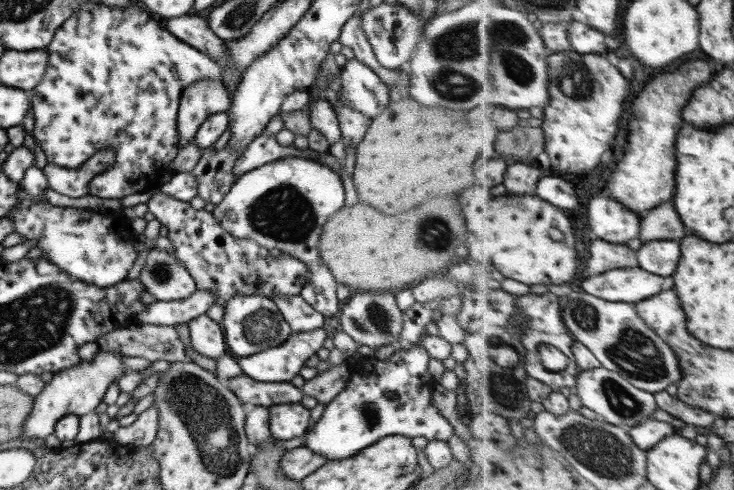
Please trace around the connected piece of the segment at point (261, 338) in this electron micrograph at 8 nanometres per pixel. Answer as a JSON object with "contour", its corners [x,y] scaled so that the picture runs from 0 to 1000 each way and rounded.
{"contour":[[[317,604],[307,616],[304,653],[298,657],[309,720],[324,729],[342,727],[349,718],[380,708],[394,690],[396,673],[380,637],[376,620],[358,604]]]}

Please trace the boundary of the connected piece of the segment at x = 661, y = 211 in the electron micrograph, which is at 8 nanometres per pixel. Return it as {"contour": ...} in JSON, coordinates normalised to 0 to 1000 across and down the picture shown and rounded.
{"contour":[[[917,416],[898,418],[877,439],[875,476],[871,488],[884,494],[892,488],[931,490],[940,473],[931,461],[931,449],[922,437],[922,424]]]}

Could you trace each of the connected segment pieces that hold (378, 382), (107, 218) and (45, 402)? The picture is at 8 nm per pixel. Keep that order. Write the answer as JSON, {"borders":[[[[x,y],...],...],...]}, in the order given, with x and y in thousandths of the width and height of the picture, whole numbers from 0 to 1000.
{"borders":[[[[572,700],[557,714],[540,710],[527,735],[496,731],[467,796],[447,820],[426,871],[416,880],[413,908],[446,939],[475,935],[523,890],[576,890],[583,900],[608,900],[617,884],[609,855],[587,824],[593,778],[582,759],[584,727]]],[[[26,388],[20,402],[20,418],[8,445],[16,455],[18,476],[26,478],[31,494],[45,494],[45,502],[53,506],[56,527],[64,527],[64,535],[69,535],[97,567],[127,580],[132,588],[146,588],[168,573],[173,551],[187,524],[187,510],[183,504],[187,494],[185,480],[177,469],[177,449],[165,431],[138,433],[116,424],[72,420],[65,412],[48,414],[34,390]]],[[[134,714],[128,731],[121,739],[108,739],[105,745],[80,755],[59,786],[53,804],[45,810],[45,831],[37,847],[37,857],[31,859],[31,876],[25,894],[29,898],[45,898],[45,894],[60,896],[72,884],[72,869],[80,853],[93,845],[110,849],[127,843],[129,829],[139,818],[140,804],[151,780],[170,765],[170,751],[166,739],[168,720],[162,716]]]]}

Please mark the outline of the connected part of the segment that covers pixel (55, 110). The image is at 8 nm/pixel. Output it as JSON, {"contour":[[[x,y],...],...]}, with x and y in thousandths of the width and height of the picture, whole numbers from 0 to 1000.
{"contour":[[[116,2],[75,61],[61,100],[64,143],[38,200],[45,224],[46,290],[61,316],[64,337],[94,347],[106,345],[136,306],[154,304],[155,335],[120,371],[121,396],[132,404],[162,406],[217,384],[217,367],[241,310],[237,249],[248,186],[270,165],[305,167],[296,118],[266,102],[217,55],[191,10],[154,16]]]}

